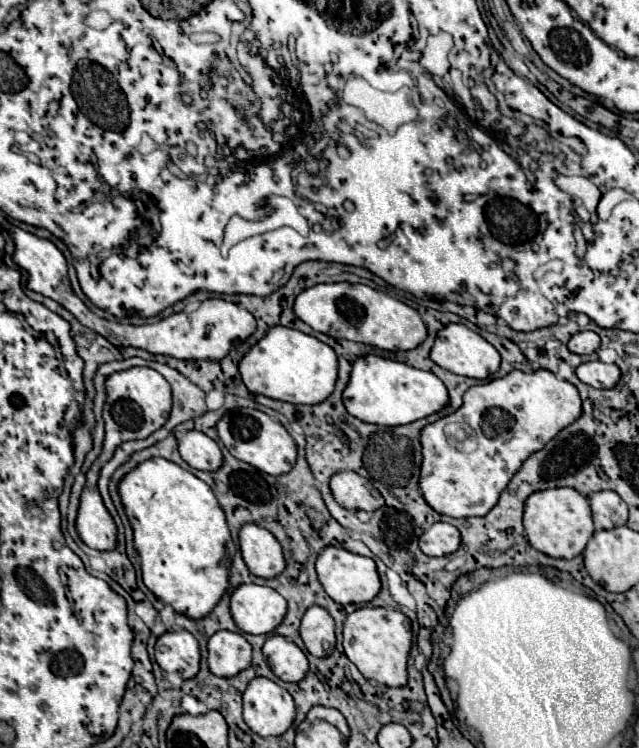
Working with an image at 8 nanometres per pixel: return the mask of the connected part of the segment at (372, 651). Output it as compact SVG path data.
M359 608L347 616L343 626L343 648L347 658L359 668L367 680L375 680L383 686L407 684L407 660L411 652L411 628L409 618L399 610L389 608Z

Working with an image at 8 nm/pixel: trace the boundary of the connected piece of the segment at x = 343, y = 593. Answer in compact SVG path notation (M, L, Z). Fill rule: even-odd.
M327 546L319 558L317 558L317 574L319 574L319 582L325 588L327 596L331 596L335 602L339 604L365 604L371 602L379 590L381 590L381 580L377 574L377 566L371 558L367 556L359 556L353 554L349 550L343 548L335 548L335 546Z

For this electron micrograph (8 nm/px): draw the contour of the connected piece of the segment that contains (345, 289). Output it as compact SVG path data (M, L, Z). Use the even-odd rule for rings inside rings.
M339 282L307 288L307 292L301 292L295 300L295 314L317 332L333 338L377 346L389 352L417 348L427 338L427 328L417 310L391 298L385 292L373 290L363 284Z

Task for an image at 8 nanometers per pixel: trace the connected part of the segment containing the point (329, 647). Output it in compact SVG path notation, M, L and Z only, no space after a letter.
M311 606L301 620L301 638L309 654L323 658L335 650L335 622L325 608Z

